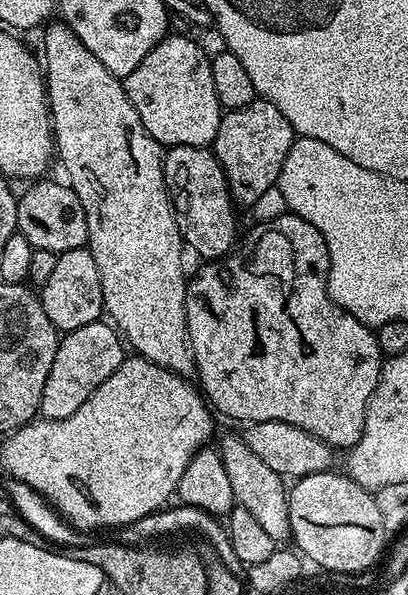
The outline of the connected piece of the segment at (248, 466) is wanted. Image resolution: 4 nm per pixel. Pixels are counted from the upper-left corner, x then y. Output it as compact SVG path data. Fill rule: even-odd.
M239 434L222 436L218 450L222 457L222 465L226 465L226 477L230 480L230 489L234 489L236 503L242 509L247 509L270 537L277 541L287 540L292 530L288 513L289 488L286 486L285 476L269 469L262 457L258 457L258 453L254 453L254 449L250 449L250 445L246 445Z

